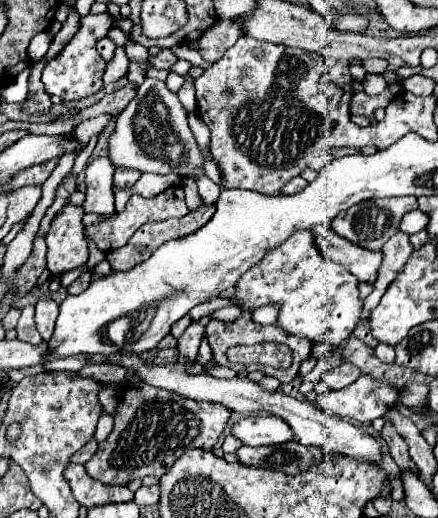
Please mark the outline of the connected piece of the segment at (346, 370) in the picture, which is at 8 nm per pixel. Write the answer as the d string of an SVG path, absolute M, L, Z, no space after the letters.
M344 362L340 364L336 370L330 370L322 376L322 382L328 386L328 390L342 390L346 388L348 384L352 384L356 378L360 376L360 370L350 364L350 362Z

